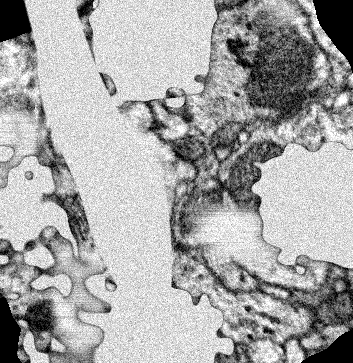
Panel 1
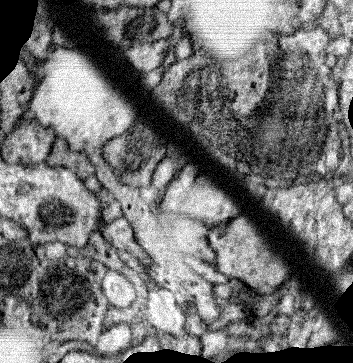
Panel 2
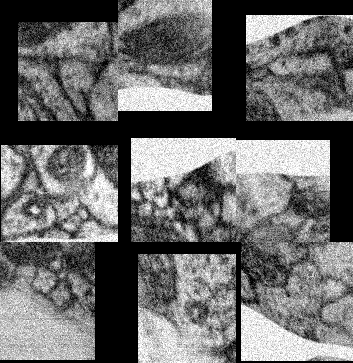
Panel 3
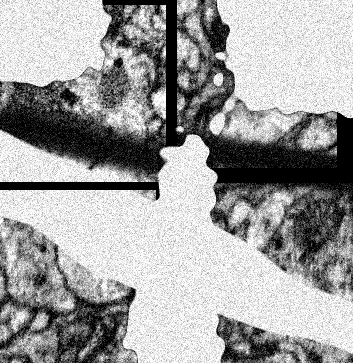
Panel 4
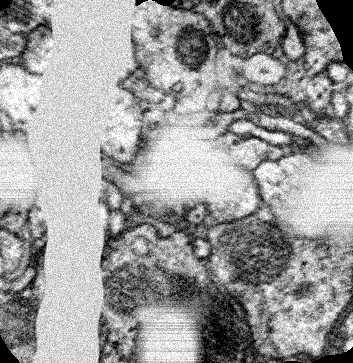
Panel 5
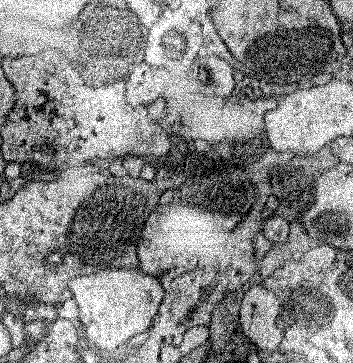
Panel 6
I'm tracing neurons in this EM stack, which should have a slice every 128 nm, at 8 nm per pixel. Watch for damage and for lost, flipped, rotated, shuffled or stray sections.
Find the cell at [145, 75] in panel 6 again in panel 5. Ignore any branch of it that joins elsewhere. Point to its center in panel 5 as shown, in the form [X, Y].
[10, 244]

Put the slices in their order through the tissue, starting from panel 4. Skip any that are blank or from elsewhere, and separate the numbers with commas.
4, 5, 2, 1, 6, 3

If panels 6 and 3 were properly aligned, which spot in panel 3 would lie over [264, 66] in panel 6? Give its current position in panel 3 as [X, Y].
[185, 39]

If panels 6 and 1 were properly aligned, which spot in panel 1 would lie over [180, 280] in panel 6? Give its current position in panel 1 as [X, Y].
[249, 295]

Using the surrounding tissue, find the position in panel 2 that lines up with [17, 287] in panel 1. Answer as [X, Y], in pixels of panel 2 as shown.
[20, 203]

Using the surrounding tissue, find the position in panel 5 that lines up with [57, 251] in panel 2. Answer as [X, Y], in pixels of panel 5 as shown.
[219, 29]

